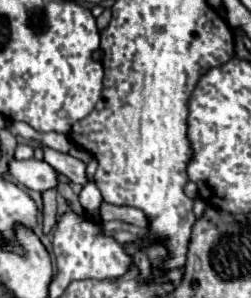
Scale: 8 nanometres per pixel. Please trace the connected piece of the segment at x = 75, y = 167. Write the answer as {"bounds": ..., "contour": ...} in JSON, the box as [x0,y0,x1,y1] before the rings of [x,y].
{"bounds":[42,147,88,185],"contour":[[[42,147],[42,149],[44,149],[44,161],[46,161],[54,171],[66,175],[66,177],[68,177],[70,181],[74,181],[74,183],[80,183],[80,185],[88,183],[86,173],[84,173],[86,165],[84,165],[82,161],[78,161],[78,159],[66,155],[66,153],[54,151],[54,149],[50,149],[50,147]]]}

